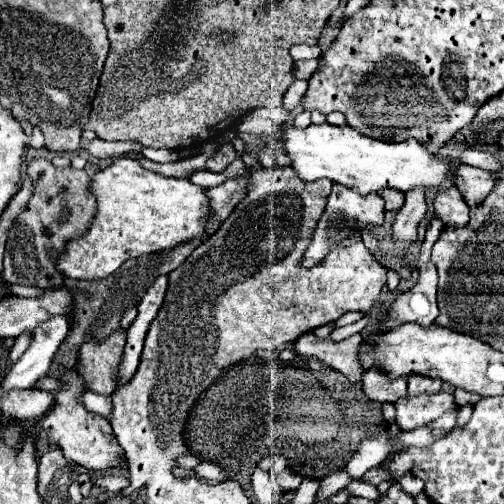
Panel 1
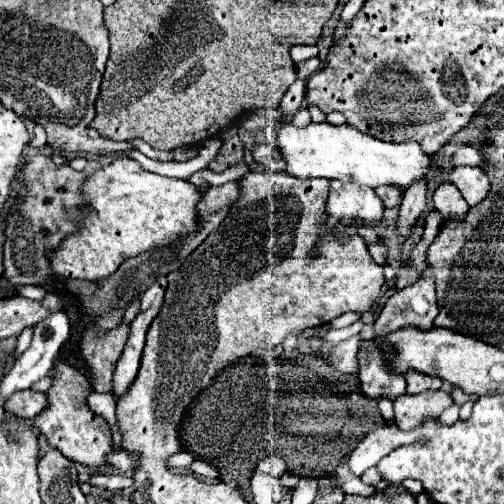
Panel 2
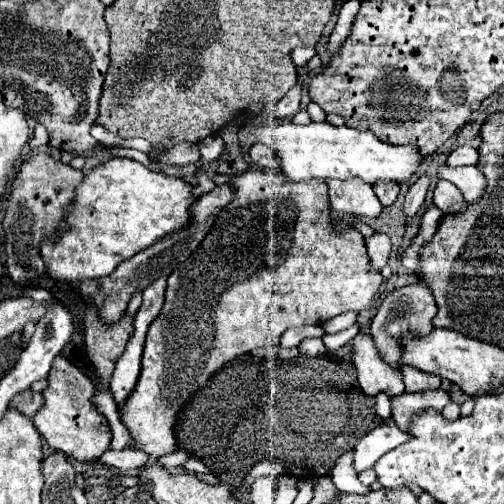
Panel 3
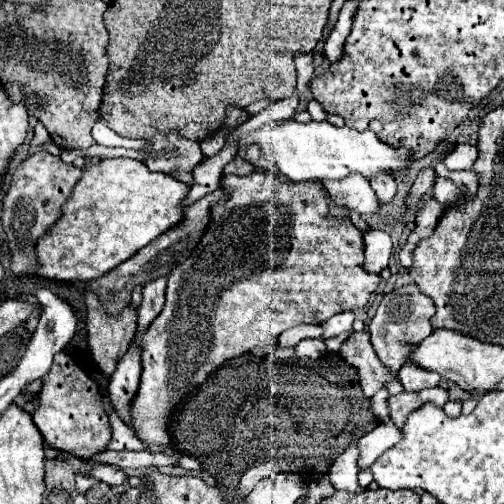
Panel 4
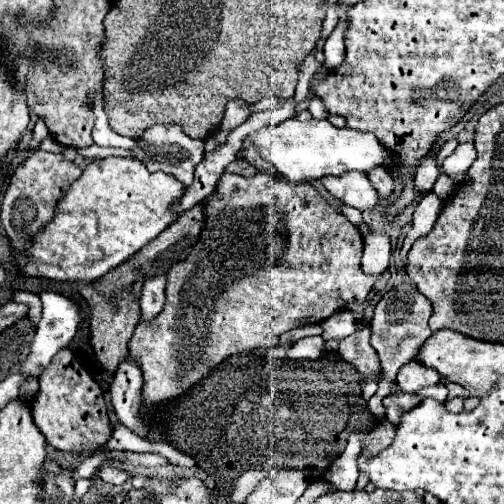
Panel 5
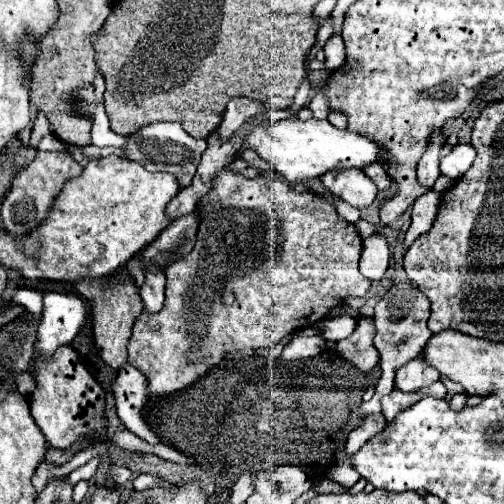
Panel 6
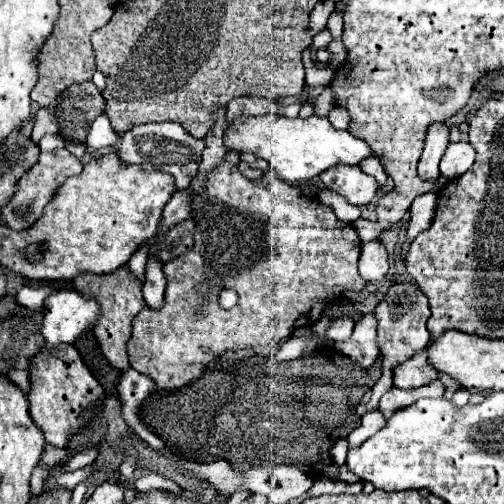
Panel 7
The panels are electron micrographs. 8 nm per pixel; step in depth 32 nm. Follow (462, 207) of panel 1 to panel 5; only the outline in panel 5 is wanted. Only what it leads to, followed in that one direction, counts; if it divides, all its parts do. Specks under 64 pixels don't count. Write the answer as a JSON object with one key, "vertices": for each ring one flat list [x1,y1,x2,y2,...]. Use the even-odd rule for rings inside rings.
{"vertices":[[440,174,432,190,434,190,434,192,440,196,440,198,446,198,446,196,450,196,450,194,456,190,456,182,454,182,450,176]]}

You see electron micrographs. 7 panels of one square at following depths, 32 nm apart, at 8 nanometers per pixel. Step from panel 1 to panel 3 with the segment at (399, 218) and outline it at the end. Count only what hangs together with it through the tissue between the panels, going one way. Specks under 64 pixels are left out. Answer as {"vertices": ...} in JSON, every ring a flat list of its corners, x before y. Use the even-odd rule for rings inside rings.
{"vertices":[[422,174,422,176,410,186,410,190,408,190,408,194,406,194,406,202,404,202,404,212,406,212,406,216,418,214,418,210,422,208,424,200,426,200,428,188,430,188,430,176,428,176,428,174]]}

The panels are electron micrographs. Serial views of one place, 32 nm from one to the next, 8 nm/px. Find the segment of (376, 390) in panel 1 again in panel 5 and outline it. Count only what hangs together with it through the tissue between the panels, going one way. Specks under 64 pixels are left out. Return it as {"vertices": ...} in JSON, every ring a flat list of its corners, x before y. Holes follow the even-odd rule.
{"vertices":[[362,322,362,328,356,330,354,334,350,334,348,338,340,340,340,346,338,346,340,356,346,362,354,364,356,370,366,376,364,378,364,388,362,388,364,400,370,400,374,396,374,392,378,390,378,378,376,378,376,374,380,374,378,354,370,346,370,338,372,338,370,324]]}

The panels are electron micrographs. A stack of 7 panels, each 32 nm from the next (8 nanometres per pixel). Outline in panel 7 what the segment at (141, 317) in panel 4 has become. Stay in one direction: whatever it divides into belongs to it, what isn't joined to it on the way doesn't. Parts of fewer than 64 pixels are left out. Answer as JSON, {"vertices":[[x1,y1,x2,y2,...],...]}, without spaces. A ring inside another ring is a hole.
{"vertices":[[148,260,146,264,146,274,144,274,144,300,146,306,150,308,160,308,160,304,164,302,164,288,166,288,166,278,162,274,162,262]]}

